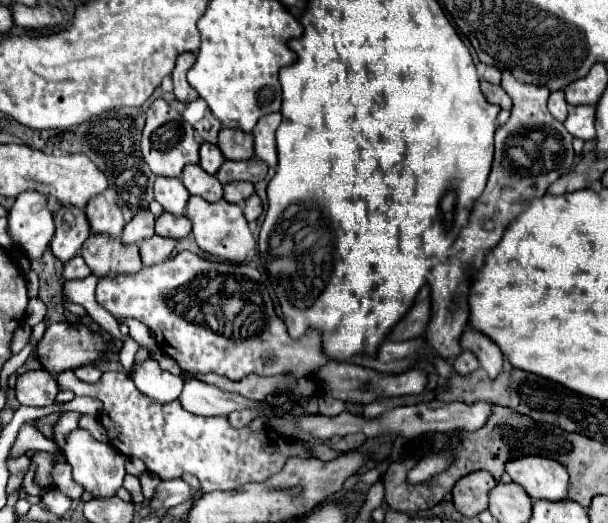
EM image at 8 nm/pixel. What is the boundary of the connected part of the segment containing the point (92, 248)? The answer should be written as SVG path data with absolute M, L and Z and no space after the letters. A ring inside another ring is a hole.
M91 235L81 247L81 257L99 279L133 275L143 267L137 245L125 247L121 241L109 241L109 237Z

